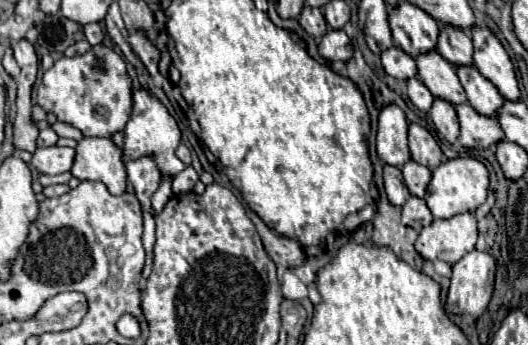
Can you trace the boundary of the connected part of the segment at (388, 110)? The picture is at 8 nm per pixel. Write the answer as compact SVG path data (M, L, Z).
M389 104L379 114L377 154L391 166L403 166L411 156L407 148L407 118L397 104Z

